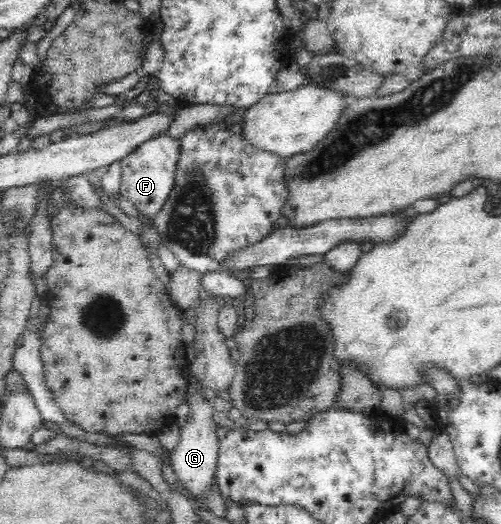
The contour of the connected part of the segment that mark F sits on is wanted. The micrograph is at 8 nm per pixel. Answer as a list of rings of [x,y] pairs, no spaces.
[[[168,131],[150,140],[142,141],[128,156],[120,159],[120,194],[136,207],[143,219],[154,219],[168,200],[168,193],[174,184],[175,168],[179,159],[179,139],[170,136]]]

